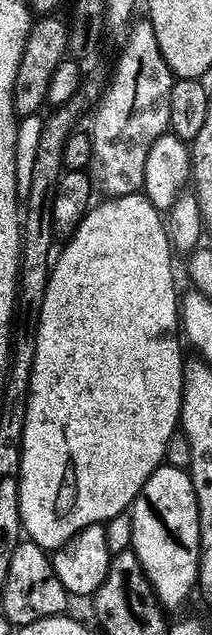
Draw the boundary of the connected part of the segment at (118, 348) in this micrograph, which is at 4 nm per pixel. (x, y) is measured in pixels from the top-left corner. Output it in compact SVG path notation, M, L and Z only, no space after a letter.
M135 193L129 197L114 197L111 199L101 200L101 205L97 204L95 207L89 209L85 215L84 221L81 223L79 229L70 237L68 246L59 254L58 260L55 262L52 269L52 280L48 282L48 291L43 294L42 304L38 310L40 314L40 323L36 331L36 362L34 363L34 375L32 376L32 393L28 396L28 413L26 415L26 427L24 428L24 458L22 459L22 471L20 472L20 519L22 522L22 529L25 534L36 545L41 545L43 549L55 551L64 548L69 541L72 541L78 534L86 527L91 525L104 525L112 521L115 517L120 517L129 512L132 506L136 503L136 498L143 493L146 483L161 465L165 464L168 456L168 445L172 442L172 438L176 436L178 430L181 428L180 413L184 410L184 371L186 368L186 360L184 361L184 349L180 346L182 343L182 316L180 317L180 300L181 294L176 290L176 283L178 280L178 272L172 266L172 257L174 258L174 250L172 246L172 239L169 232L169 226L166 224L165 218L160 218L160 213L155 209L153 202L147 196Z

